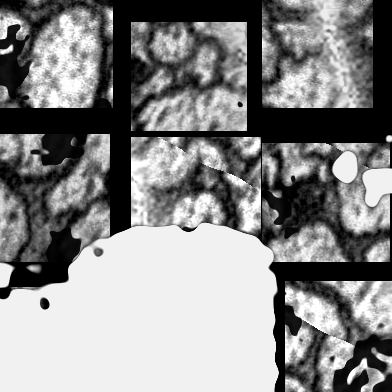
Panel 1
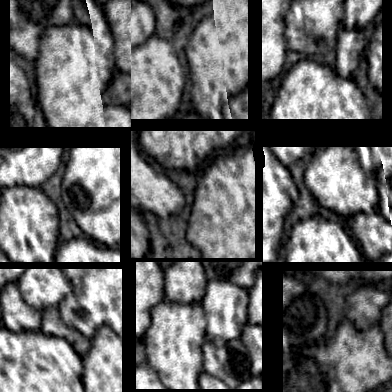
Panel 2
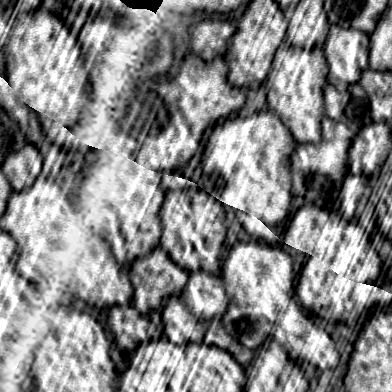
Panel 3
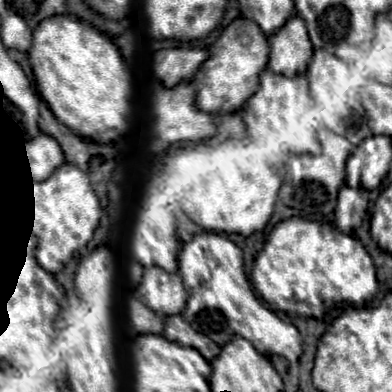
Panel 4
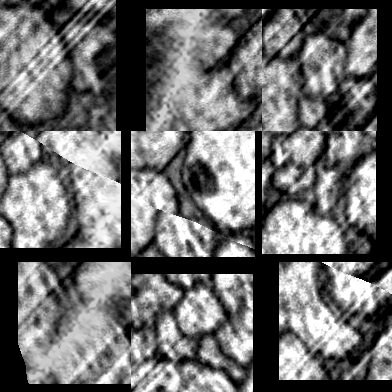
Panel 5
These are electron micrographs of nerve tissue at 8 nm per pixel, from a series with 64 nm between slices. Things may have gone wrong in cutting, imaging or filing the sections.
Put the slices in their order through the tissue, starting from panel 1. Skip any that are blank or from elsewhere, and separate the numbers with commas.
1, 4, 3, 2, 5

